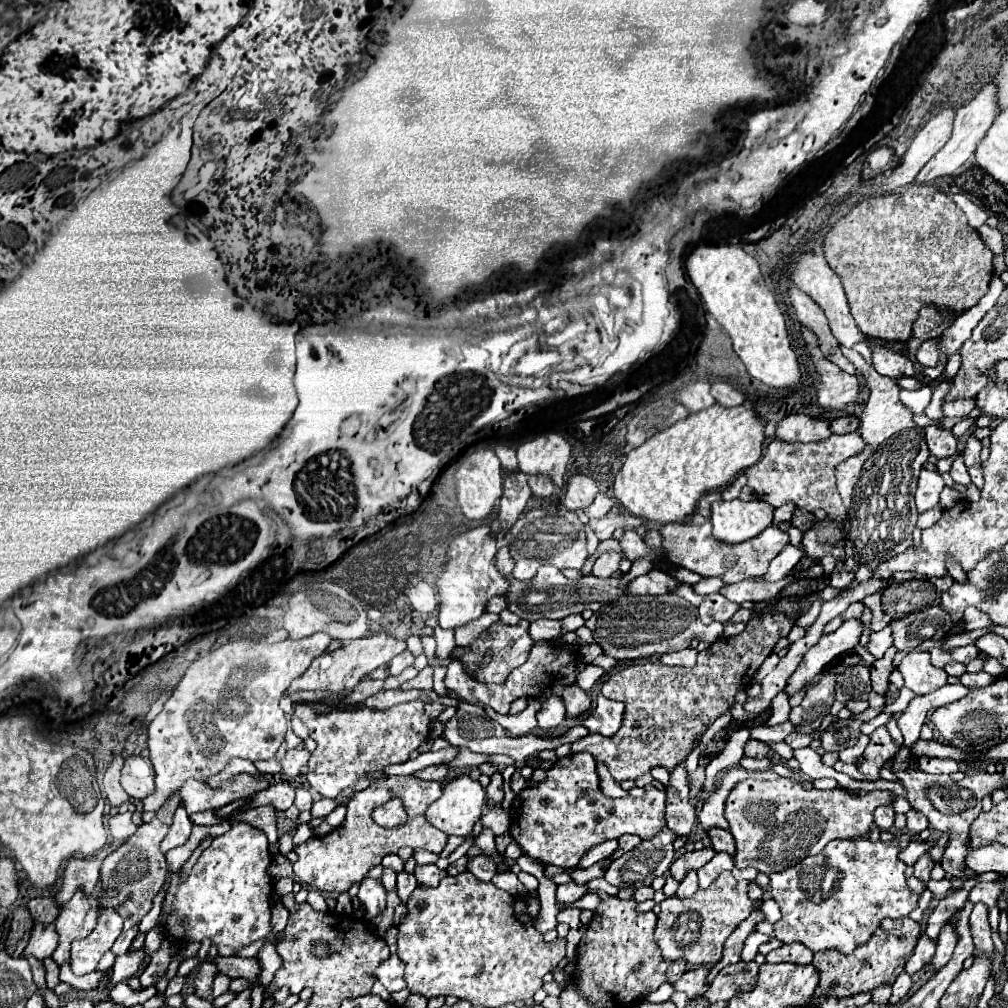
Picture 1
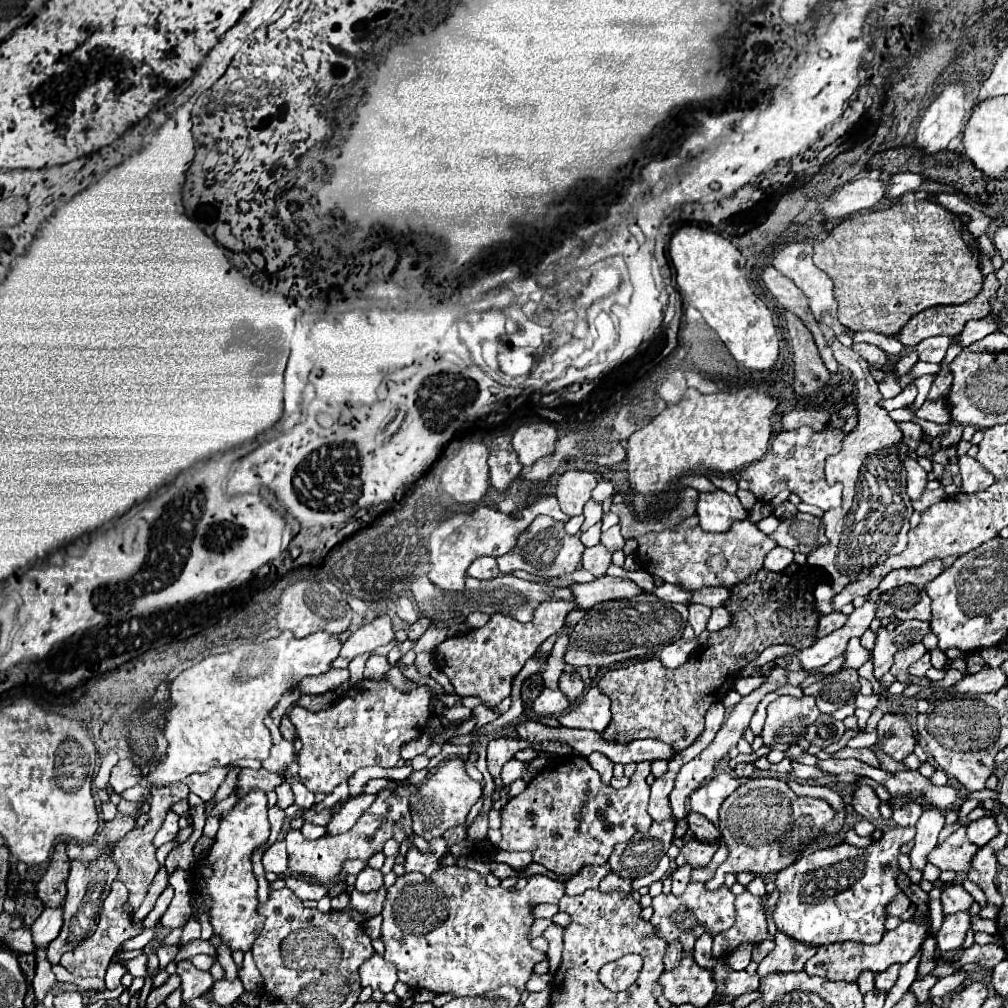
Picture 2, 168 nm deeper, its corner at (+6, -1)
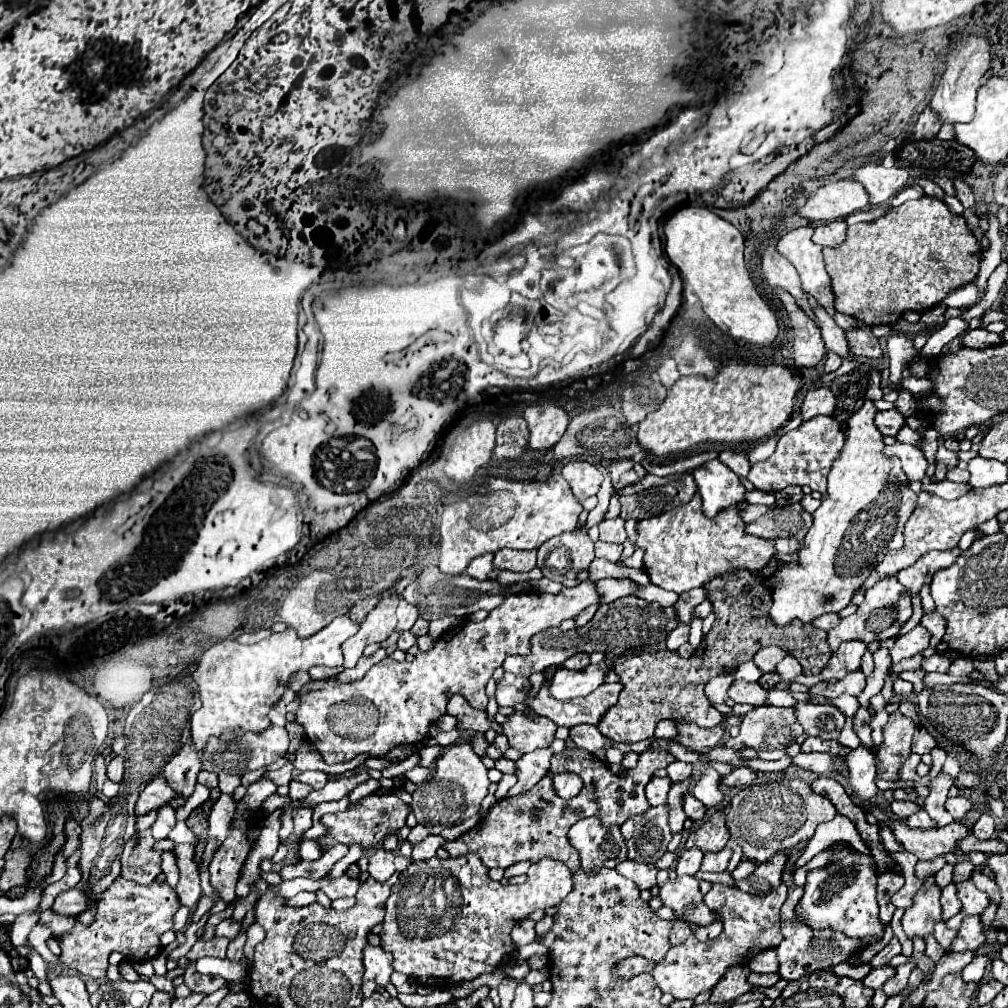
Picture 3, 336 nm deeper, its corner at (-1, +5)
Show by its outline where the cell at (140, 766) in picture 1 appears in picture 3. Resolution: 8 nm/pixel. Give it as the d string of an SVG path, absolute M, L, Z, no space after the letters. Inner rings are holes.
M115 755L109 761L109 765L107 765L107 777L113 783L121 783L121 779L123 779L123 757L121 755Z

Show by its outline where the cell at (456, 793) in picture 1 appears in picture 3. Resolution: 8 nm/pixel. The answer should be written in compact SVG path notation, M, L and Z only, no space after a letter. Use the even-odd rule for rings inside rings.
M455 743L441 751L435 761L435 773L427 777L421 785L417 785L413 793L411 807L415 811L417 823L427 827L431 833L441 833L445 827L453 827L463 823L465 819L479 813L481 801L489 789L487 767L483 765L481 757L471 749L469 743Z

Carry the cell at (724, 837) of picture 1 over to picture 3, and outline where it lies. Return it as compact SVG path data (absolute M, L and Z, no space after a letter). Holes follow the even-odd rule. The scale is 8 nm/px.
M685 793L685 797L683 797L683 809L685 809L685 815L689 819L703 819L703 815L707 811L707 807L701 805L701 801L697 801L691 793Z

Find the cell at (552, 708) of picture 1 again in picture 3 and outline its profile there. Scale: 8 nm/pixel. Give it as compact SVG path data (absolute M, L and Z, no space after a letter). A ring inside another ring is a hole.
M603 659L601 663L589 663L581 671L559 669L551 681L551 695L559 701L569 701L575 697L585 697L605 683L607 673L613 669L613 663Z

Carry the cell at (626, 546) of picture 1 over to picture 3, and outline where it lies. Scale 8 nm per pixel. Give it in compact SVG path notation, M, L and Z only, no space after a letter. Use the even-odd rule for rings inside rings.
M621 517L615 519L603 519L599 523L599 541L607 541L607 543L623 543L627 539L625 533L625 521Z

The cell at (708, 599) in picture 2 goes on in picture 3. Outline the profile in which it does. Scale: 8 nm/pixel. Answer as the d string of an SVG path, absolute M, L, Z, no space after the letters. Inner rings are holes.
M703 587L681 593L681 595L679 595L679 601L675 603L677 619L679 619L679 621L687 621L687 623L691 623L693 609L695 609L701 601L705 601L705 597L707 597L707 591L705 591Z

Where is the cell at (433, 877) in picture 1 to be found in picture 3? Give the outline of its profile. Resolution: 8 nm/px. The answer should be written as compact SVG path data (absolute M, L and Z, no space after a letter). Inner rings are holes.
M429 835L429 837L425 837L419 845L415 845L413 847L413 855L411 855L411 859L431 859L431 857L435 857L435 853L437 853L437 849L441 847L445 843L445 839L443 837L439 837L439 835Z

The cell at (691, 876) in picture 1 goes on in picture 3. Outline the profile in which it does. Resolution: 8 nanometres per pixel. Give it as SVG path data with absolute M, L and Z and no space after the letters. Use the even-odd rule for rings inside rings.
M693 847L693 849L685 849L675 865L675 873L677 875L695 875L701 867L701 859L703 859L703 851Z

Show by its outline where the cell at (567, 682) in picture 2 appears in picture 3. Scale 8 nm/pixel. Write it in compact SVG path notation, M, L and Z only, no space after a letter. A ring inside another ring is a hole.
M577 653L573 657L569 657L569 661L563 663L565 669L575 669L575 671L581 671L589 665L589 655L587 653Z

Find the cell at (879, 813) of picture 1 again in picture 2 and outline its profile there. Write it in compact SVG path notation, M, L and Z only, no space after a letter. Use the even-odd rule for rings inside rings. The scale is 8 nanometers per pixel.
M858 785L852 793L854 801L852 801L852 807L856 813L860 813L864 819L868 821L876 821L876 819L882 819L880 817L880 811L878 811L878 805L880 805L880 799L876 797L876 793L872 791L872 787L868 785Z

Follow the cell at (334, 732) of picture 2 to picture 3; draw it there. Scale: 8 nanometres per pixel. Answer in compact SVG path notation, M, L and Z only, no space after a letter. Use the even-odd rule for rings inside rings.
M581 581L573 589L563 589L557 595L551 593L515 593L509 599L505 599L499 607L495 607L485 621L479 623L463 623L455 629L449 629L443 633L431 651L417 653L411 663L403 661L397 663L393 659L383 659L375 667L371 667L365 677L353 681L353 683L341 683L337 677L327 677L321 681L309 681L297 695L299 695L299 709L295 711L295 721L305 729L307 739L315 745L315 749L321 753L323 761L333 763L347 763L353 757L361 753L369 753L373 757L385 757L391 749L399 747L401 743L421 743L427 733L429 725L443 717L447 713L447 701L451 695L461 693L467 703L475 709L487 709L487 695L485 685L491 679L493 671L501 667L507 655L527 655L529 653L529 639L545 631L553 625L559 625L563 619L573 619L577 613L581 613L585 607L599 603L599 593L595 589L595 583Z

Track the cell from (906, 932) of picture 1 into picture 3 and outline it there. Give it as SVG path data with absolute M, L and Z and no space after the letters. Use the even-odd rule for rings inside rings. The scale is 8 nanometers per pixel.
M933 883L929 887L921 887L915 897L913 905L905 911L901 923L907 937L925 937L933 933L933 925L941 919L941 903L939 903L941 889Z

